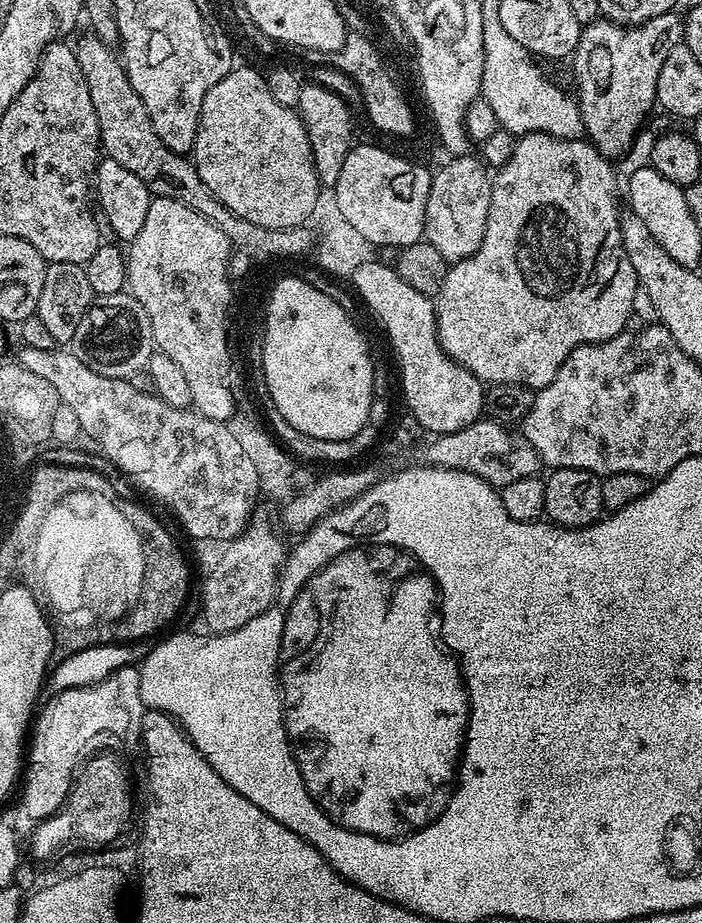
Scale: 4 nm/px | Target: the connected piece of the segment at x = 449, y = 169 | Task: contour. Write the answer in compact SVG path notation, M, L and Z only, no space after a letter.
M475 155L453 157L449 161L433 173L424 215L423 237L441 251L449 264L453 264L476 253L481 245L489 216L492 178L484 162Z

